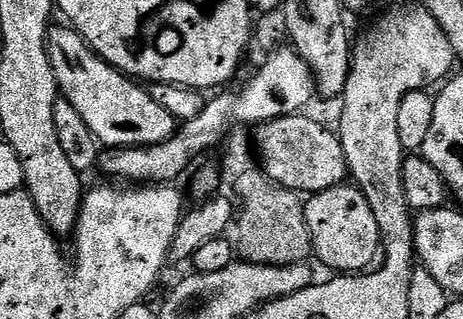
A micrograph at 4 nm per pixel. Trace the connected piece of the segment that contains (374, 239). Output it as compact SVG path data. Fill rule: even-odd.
M343 183L311 194L303 204L315 260L320 260L328 269L336 269L332 271L340 275L359 274L373 264L375 257L377 260L382 249L382 234L374 211L370 211L370 203L366 203L359 189Z

